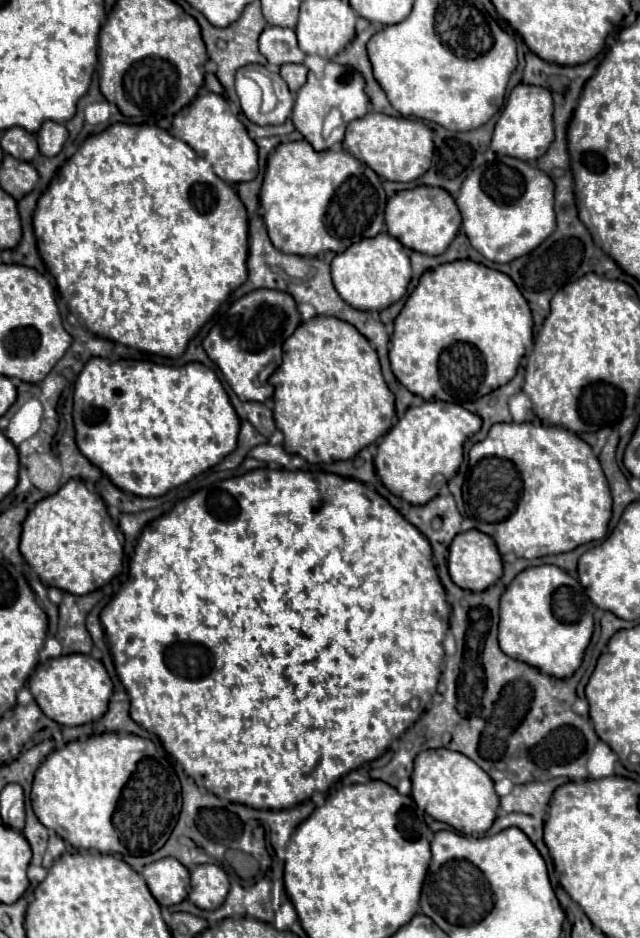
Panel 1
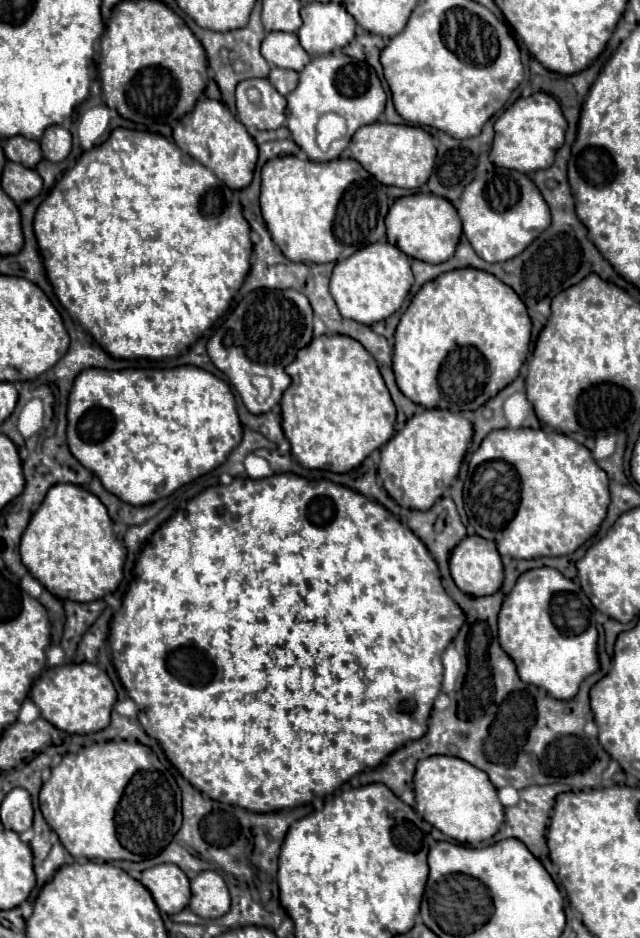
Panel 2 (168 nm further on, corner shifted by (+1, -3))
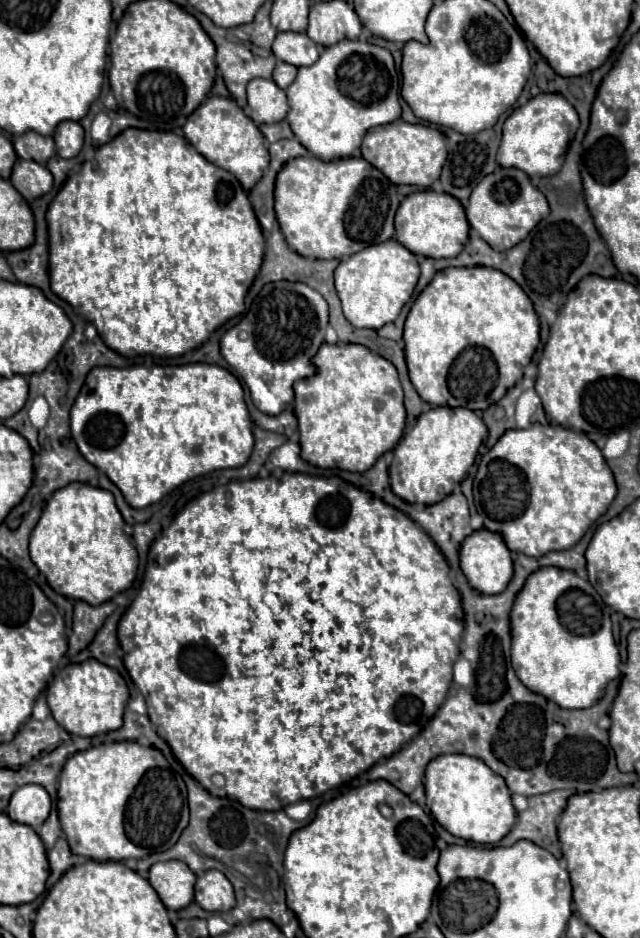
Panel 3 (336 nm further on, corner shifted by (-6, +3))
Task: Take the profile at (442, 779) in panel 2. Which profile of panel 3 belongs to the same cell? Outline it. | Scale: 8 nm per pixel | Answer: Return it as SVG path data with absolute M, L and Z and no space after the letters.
M439 755L429 761L424 775L424 788L427 807L431 809L437 823L441 823L451 835L463 837L481 845L495 845L501 841L515 823L515 807L511 805L511 793L505 785L505 779L491 771L481 759L471 755Z

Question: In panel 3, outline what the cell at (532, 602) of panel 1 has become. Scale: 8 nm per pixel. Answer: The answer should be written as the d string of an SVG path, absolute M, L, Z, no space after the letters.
M541 567L527 577L509 615L511 661L517 677L563 709L591 707L603 695L605 685L619 677L621 661L607 607L597 591L589 595L585 587L591 583L569 569Z

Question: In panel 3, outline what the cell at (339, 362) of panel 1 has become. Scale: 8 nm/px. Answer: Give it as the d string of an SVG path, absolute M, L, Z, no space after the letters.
M323 343L311 363L315 365L315 375L303 377L293 385L303 459L317 467L367 471L387 449L393 449L395 443L399 443L405 429L403 389L399 385L397 369L391 361L359 343Z

